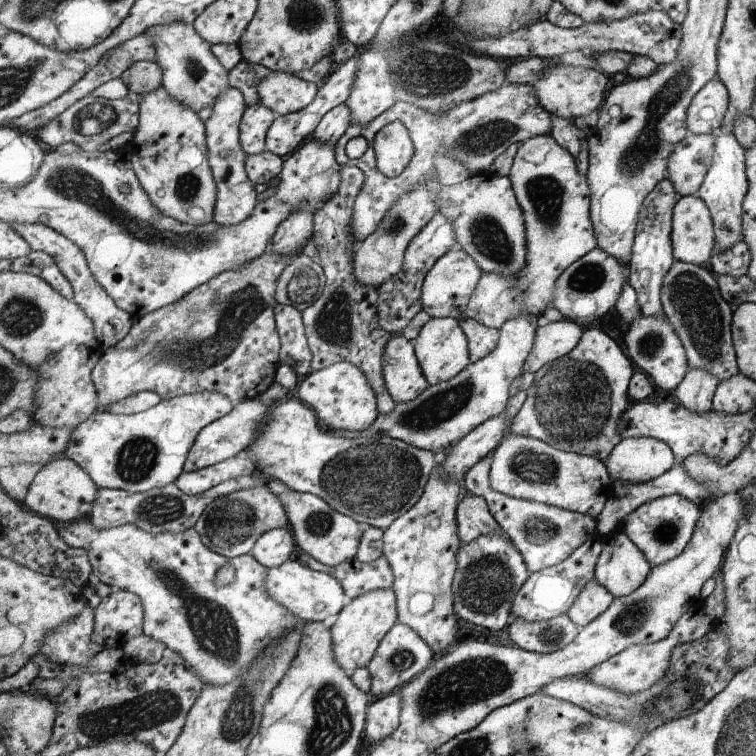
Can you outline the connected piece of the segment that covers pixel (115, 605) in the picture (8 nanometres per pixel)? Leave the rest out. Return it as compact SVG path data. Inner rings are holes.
M114 589L113 593L104 598L95 608L96 630L92 647L97 653L101 648L124 648L127 642L144 634L144 617L146 610L142 604L142 598L130 591Z

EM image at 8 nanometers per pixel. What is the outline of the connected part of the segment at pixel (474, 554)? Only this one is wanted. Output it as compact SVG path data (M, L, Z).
M493 532L463 544L453 589L458 617L489 629L503 630L514 621L512 608L519 590L530 578L524 557L506 533Z

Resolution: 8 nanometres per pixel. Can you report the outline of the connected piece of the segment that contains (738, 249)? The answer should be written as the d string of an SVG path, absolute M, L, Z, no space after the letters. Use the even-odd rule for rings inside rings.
M740 241L731 249L712 257L708 267L717 275L744 276L750 262L747 246Z

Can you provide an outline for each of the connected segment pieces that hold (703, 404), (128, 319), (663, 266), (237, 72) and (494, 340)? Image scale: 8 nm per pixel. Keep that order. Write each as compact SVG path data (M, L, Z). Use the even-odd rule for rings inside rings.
M691 369L690 374L676 389L680 404L693 413L711 413L719 382L709 372Z
M13 222L12 228L31 246L34 251L44 251L53 256L57 265L67 279L71 282L75 292L74 302L81 305L86 314L94 321L98 340L102 341L103 349L114 348L119 342L122 342L131 331L134 319L129 312L124 312L115 303L115 300L109 296L106 289L94 278L90 270L86 254L75 245L74 241L69 240L62 233L57 233L53 228L42 223L17 223Z
M665 178L648 196L643 204L638 223L638 236L629 263L630 286L637 292L638 304L644 316L654 316L664 311L662 300L663 286L667 274L675 265L672 232L674 227L674 209L682 197L675 191L671 180Z
M244 59L230 71L230 86L237 88L246 101L246 107L260 104L259 84L274 72L262 65L250 64Z
M464 319L463 331L470 342L471 363L477 363L490 356L497 348L500 340L500 330L487 327L477 320Z

